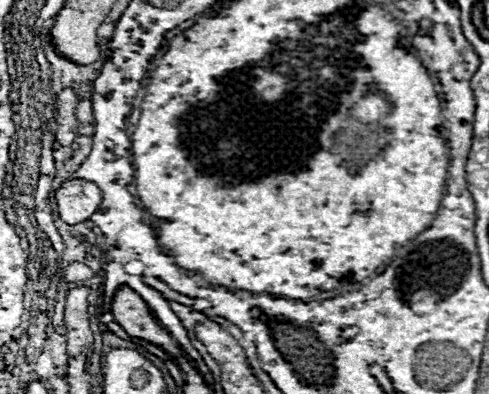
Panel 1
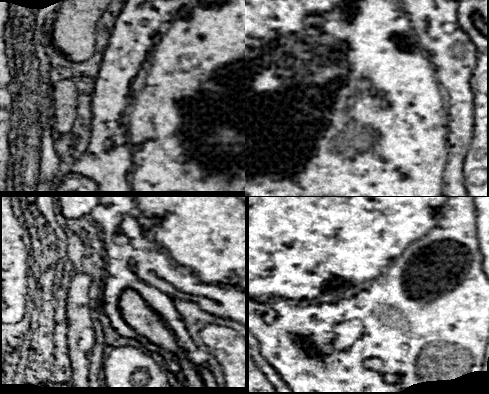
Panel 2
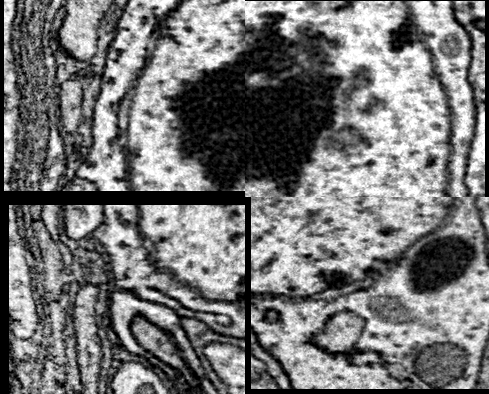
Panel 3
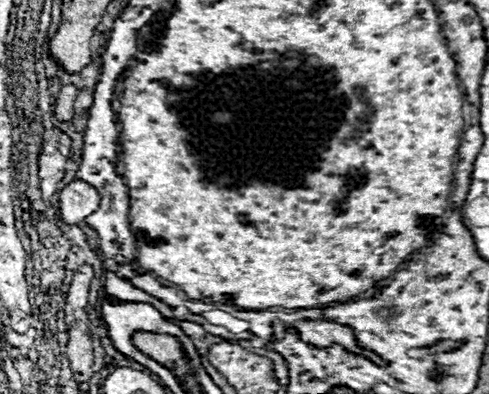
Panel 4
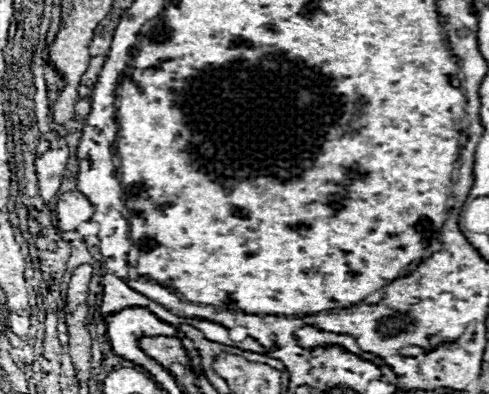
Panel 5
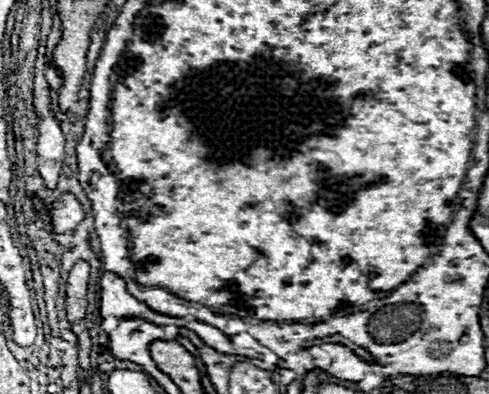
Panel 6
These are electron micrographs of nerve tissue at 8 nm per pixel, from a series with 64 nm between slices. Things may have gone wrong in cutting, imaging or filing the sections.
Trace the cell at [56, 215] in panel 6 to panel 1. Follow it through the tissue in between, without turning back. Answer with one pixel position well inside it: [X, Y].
[77, 200]

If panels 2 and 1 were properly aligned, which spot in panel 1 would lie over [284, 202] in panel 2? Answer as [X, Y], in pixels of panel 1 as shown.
[280, 204]

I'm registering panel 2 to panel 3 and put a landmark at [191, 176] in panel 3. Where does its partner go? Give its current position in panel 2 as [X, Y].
[191, 176]

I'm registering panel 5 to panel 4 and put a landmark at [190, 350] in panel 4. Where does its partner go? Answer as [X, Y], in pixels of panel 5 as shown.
[188, 351]

